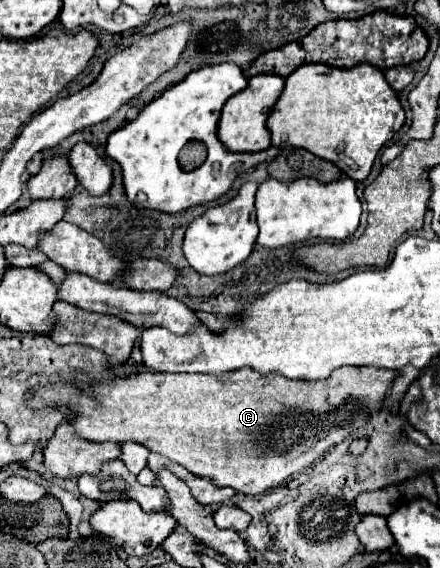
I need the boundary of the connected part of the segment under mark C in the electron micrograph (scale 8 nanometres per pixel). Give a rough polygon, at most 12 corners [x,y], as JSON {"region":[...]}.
{"region":[[395,370],[37,386],[75,434],[261,494],[381,410]]}

